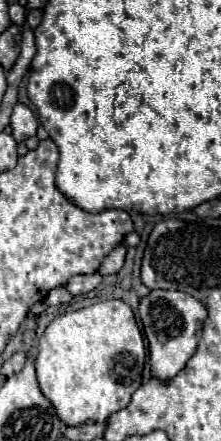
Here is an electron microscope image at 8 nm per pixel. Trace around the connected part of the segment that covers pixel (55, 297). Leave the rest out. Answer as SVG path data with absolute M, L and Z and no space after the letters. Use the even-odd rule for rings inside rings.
M55 287L45 297L45 303L47 305L61 305L61 303L69 303L71 299L73 299L73 295L69 295L69 291L65 287Z

